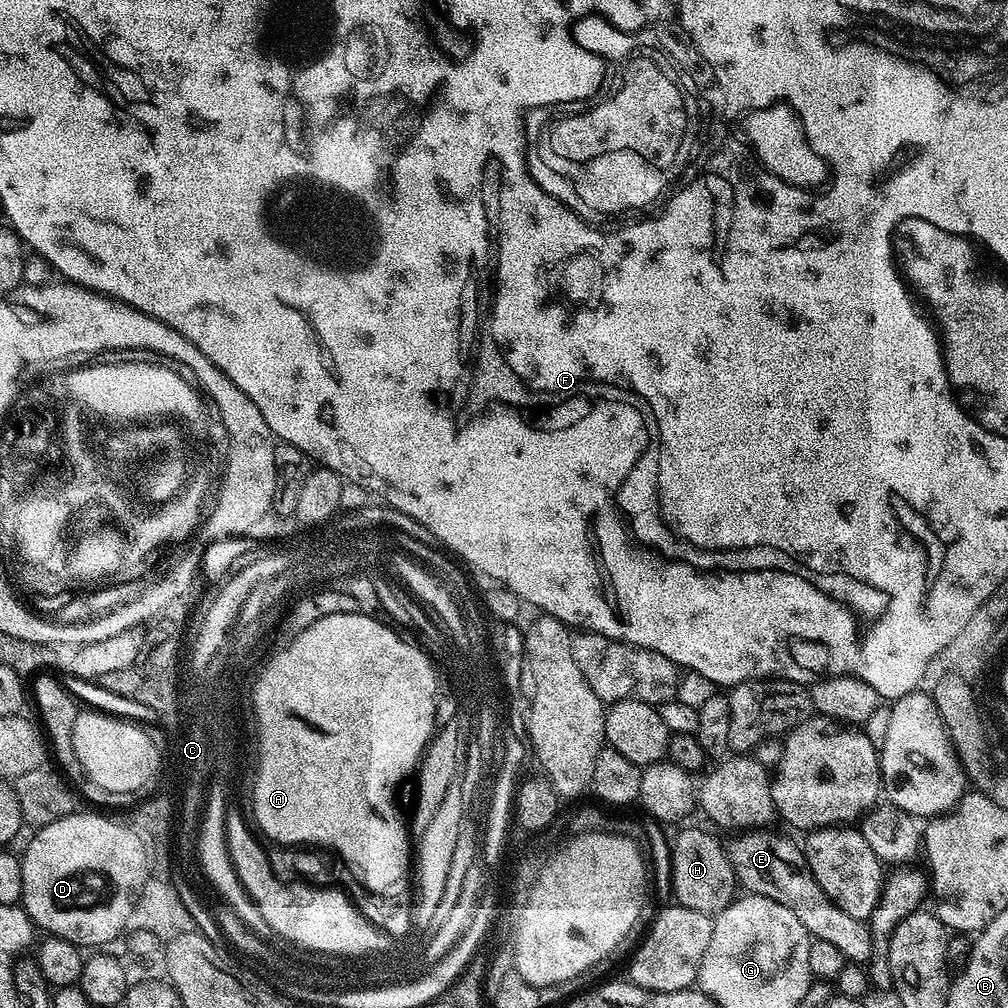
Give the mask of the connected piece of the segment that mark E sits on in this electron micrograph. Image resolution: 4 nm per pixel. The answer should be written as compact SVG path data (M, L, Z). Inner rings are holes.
M754 830L740 834L733 844L727 845L728 857L734 866L739 887L753 896L774 898L774 902L782 902L786 910L791 910L798 917L798 922L806 926L809 936L831 942L842 950L845 961L867 965L874 952L874 938L868 929L867 920L850 918L846 910L838 910L830 898L818 886L814 874L804 857L803 847L773 830Z

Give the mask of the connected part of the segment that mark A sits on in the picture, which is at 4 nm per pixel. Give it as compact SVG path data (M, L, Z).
M357 610L350 614L330 614L314 626L302 630L293 641L283 645L281 652L276 652L268 660L268 665L259 669L252 687L252 706L256 716L259 733L260 765L254 777L256 784L252 788L252 812L256 815L255 827L265 832L277 845L323 846L339 856L357 876L361 884L372 892L391 893L392 887L404 876L404 867L409 867L408 840L409 825L400 817L396 809L396 787L413 775L414 769L421 762L421 757L429 747L434 736L436 722L436 690L438 691L438 672L423 647L415 648L408 640L403 640L395 627L387 628L380 620L372 616L363 616Z

